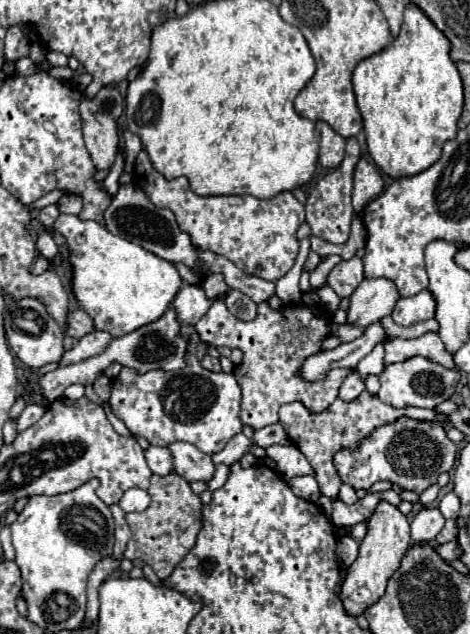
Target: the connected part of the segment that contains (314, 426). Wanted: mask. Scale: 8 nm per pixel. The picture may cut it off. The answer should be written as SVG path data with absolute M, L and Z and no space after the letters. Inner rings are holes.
M363 392L357 400L353 402L343 402L343 400L335 400L331 404L331 408L323 414L309 414L307 408L299 402L291 402L281 406L279 410L279 424L285 428L287 436L297 444L297 448L305 454L305 458L309 460L309 464L315 468L315 478L319 482L321 494L325 494L327 498L335 500L341 480L339 474L333 466L333 454L341 448L355 448L357 442L361 438L365 438L371 430L375 430L377 426L383 426L387 422L393 422L401 416L411 416L415 420L443 420L445 416L437 414L435 410L425 410L425 408L393 408L383 404L377 396L371 396L369 392Z

